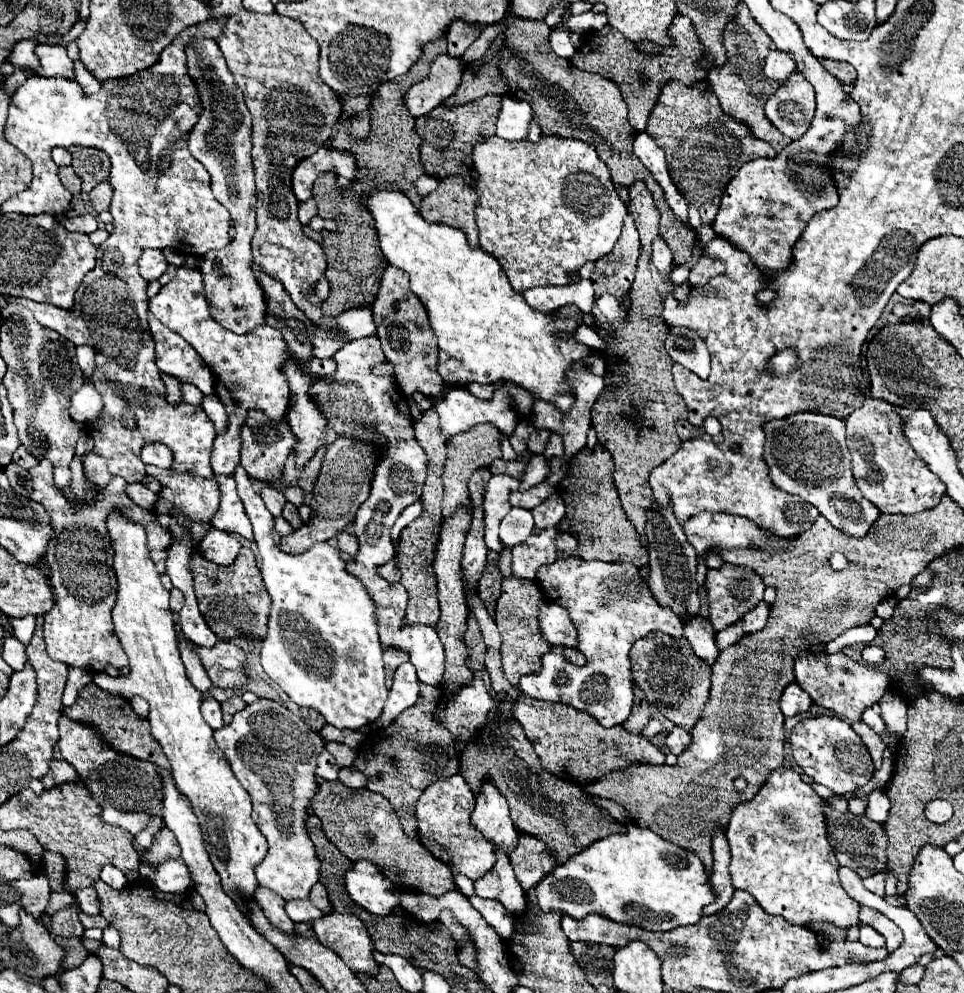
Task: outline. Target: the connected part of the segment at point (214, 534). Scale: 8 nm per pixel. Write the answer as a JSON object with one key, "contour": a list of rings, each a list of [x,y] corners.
{"contour":[[[210,528],[198,548],[202,550],[202,556],[214,564],[232,564],[242,546],[232,534]]]}

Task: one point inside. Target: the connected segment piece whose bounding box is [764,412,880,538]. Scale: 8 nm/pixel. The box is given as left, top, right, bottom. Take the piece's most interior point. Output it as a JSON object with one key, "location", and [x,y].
{"location":[807,454]}

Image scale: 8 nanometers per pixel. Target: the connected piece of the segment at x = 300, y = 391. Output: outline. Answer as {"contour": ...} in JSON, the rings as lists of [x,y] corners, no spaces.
{"contour":[[[294,360],[286,364],[286,376],[290,380],[290,392],[294,392],[296,396],[296,406],[286,412],[286,420],[290,422],[290,428],[298,438],[294,446],[296,464],[304,466],[314,456],[314,452],[324,444],[322,430],[326,428],[326,418],[322,416],[322,412],[318,412],[318,408],[314,408],[314,404],[310,404],[306,396],[306,382],[316,378],[302,376],[302,372],[298,372],[298,362]]]}

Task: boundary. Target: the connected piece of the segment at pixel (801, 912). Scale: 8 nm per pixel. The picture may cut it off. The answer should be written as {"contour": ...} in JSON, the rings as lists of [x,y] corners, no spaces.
{"contour":[[[776,768],[768,774],[762,788],[752,800],[746,800],[734,808],[726,836],[732,848],[732,880],[736,888],[750,890],[758,904],[768,914],[780,914],[788,922],[804,926],[808,922],[832,922],[840,928],[850,928],[858,924],[860,906],[844,892],[838,878],[838,860],[828,844],[826,836],[826,816],[822,810],[822,798],[814,792],[810,784],[792,768]]]}

